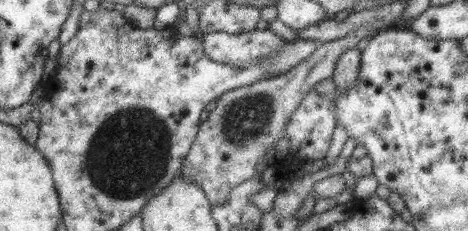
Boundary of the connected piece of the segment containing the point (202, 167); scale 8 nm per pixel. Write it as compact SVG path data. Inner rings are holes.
M375 24L361 26L345 34L343 38L317 44L305 60L287 72L224 92L216 100L215 108L209 112L207 119L198 126L196 137L184 156L179 175L203 190L211 207L223 204L232 186L249 178L259 178L259 158L284 136L289 117L317 82L329 78L339 55L343 51L354 50L361 39L367 39L367 36L380 30Z

